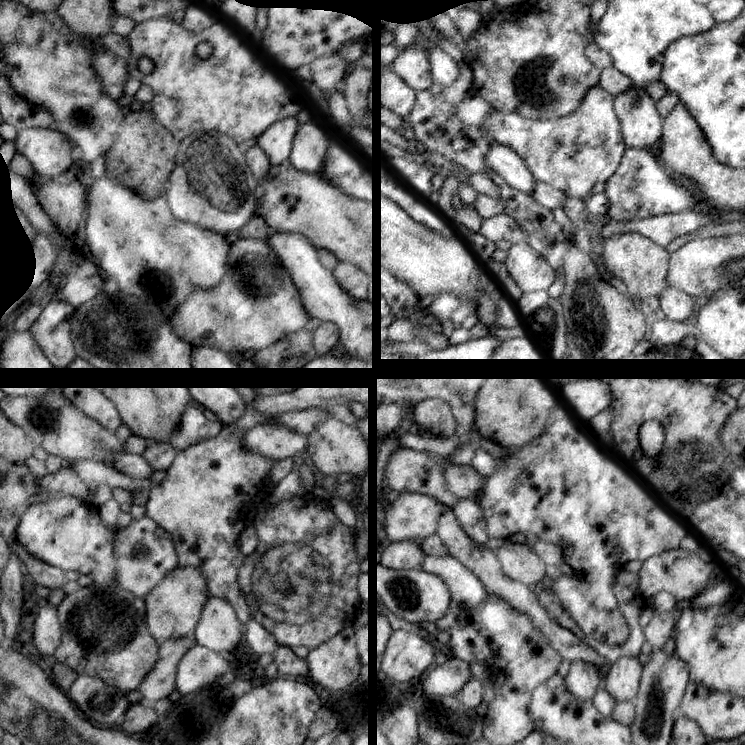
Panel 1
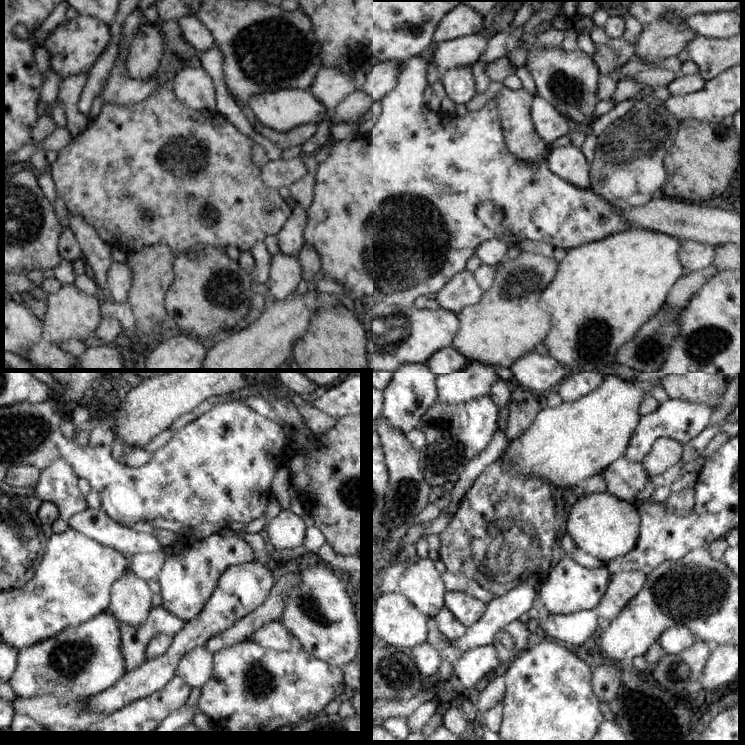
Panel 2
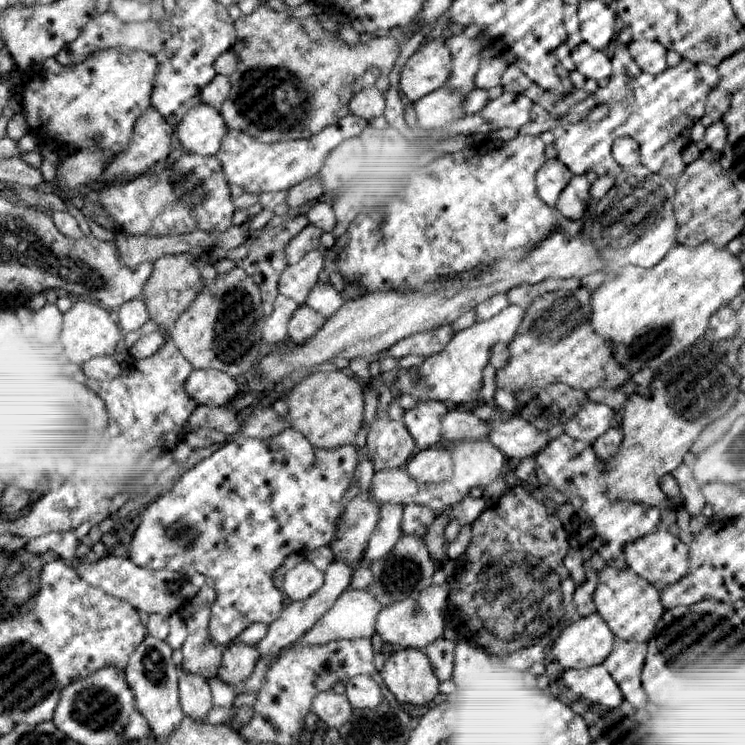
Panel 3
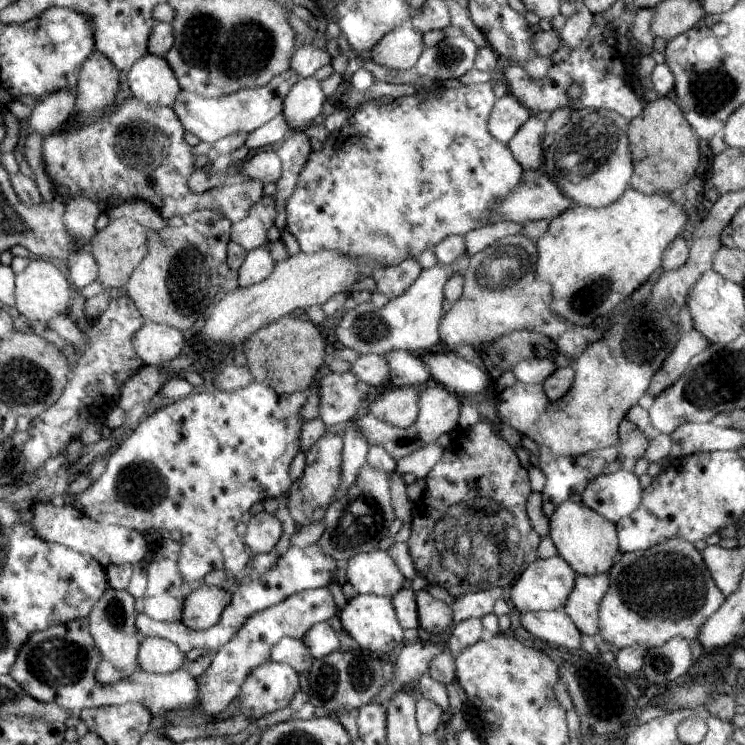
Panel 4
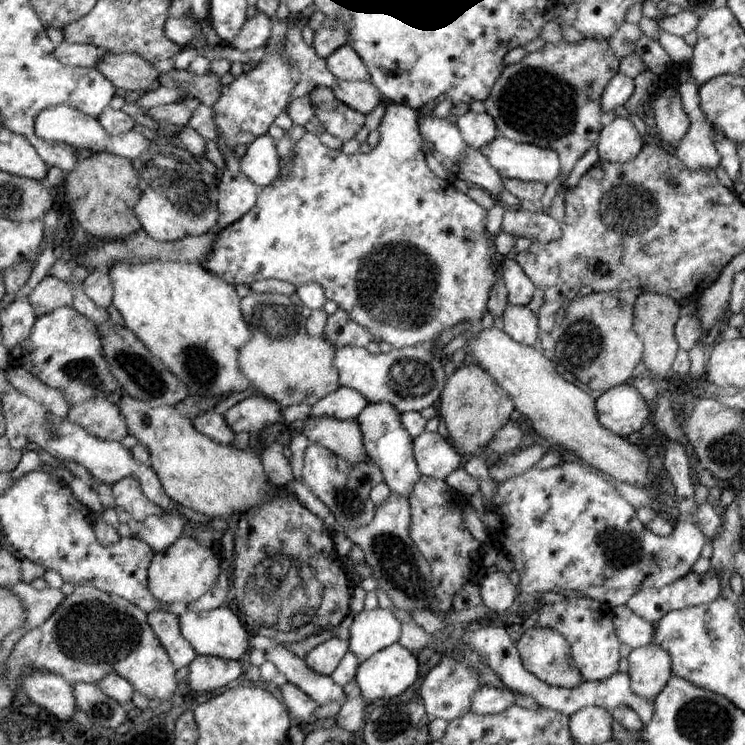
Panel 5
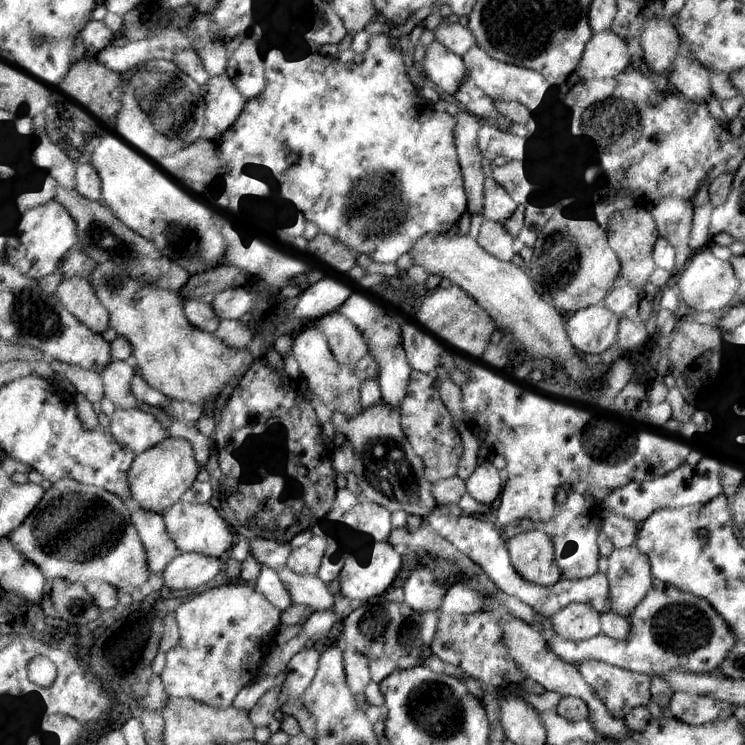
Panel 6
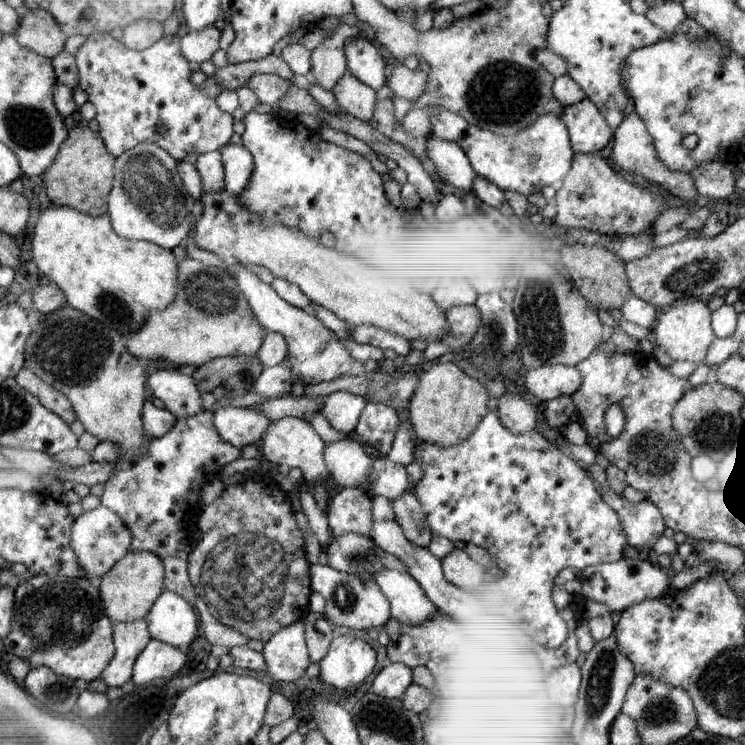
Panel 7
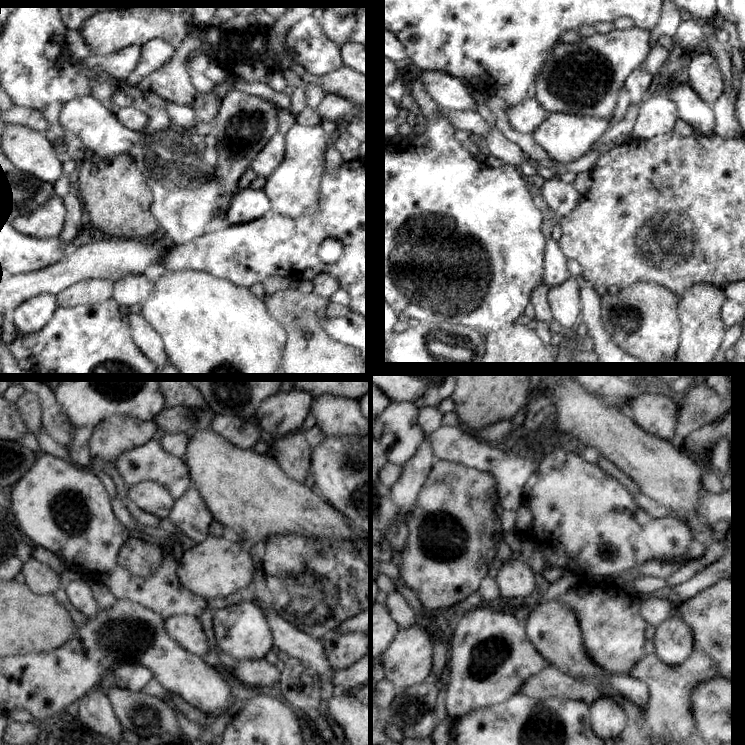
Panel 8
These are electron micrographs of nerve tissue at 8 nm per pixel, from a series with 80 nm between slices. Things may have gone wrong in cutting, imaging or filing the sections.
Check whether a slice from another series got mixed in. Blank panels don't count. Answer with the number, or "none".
none

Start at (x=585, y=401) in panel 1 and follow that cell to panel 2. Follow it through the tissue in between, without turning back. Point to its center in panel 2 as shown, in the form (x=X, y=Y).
(x=172, y=361)

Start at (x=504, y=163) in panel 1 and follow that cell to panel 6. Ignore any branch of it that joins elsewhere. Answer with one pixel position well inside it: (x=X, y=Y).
(x=445, y=69)

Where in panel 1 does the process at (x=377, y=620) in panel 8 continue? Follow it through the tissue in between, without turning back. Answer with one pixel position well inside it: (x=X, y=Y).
(x=415, y=596)

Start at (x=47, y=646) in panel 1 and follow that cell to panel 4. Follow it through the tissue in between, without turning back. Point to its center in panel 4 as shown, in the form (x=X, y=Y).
(x=724, y=566)

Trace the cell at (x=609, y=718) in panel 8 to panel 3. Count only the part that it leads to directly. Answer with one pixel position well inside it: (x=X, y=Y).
(x=195, y=700)

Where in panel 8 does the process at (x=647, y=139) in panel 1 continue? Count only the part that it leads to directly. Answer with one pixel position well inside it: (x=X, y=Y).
(x=659, y=115)

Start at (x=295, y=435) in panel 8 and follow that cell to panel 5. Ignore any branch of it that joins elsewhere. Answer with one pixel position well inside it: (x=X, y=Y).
(x=278, y=468)

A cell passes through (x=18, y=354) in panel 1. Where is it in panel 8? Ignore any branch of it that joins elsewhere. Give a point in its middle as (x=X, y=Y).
(x=30, y=316)

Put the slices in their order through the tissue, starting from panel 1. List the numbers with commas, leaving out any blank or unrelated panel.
1, 7, 3, 4, 6, 5, 2, 8

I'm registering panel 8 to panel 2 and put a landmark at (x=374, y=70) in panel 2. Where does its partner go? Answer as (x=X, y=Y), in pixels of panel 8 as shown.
(x=466, y=90)

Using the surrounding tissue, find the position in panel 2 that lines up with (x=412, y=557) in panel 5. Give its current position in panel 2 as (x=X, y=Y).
(x=378, y=508)

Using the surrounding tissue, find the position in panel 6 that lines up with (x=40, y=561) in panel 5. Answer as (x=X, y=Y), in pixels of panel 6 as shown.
(x=22, y=454)

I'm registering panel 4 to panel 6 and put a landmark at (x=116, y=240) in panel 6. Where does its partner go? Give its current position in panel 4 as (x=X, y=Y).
(x=642, y=307)

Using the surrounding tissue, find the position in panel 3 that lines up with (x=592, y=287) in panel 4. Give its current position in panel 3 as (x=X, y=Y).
(x=639, y=346)

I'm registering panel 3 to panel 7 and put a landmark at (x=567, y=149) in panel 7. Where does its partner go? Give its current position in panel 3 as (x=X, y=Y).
(x=216, y=153)

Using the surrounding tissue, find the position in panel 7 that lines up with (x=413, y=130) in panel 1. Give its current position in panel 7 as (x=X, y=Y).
(x=371, y=131)

